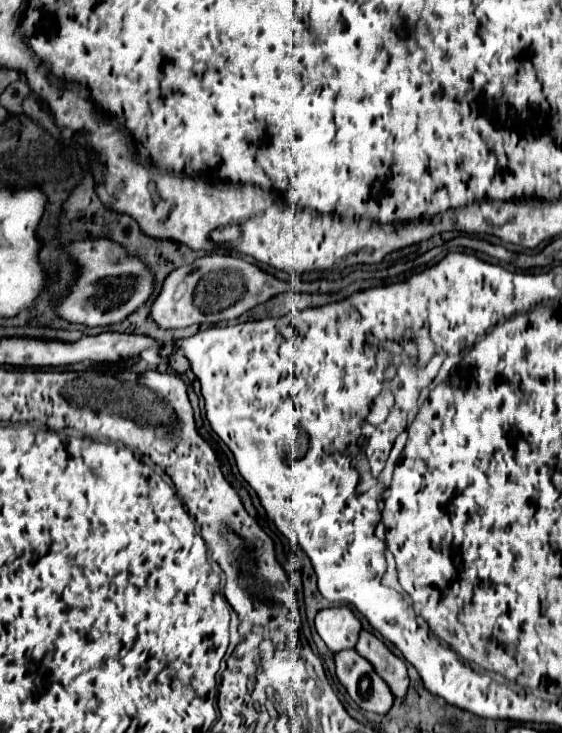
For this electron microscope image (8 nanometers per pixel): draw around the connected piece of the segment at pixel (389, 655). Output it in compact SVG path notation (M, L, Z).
M370 631L360 633L356 651L372 663L374 671L386 681L394 697L400 697L400 699L406 697L410 681L406 673L406 663L402 659L398 659L392 651L388 651L388 647Z

